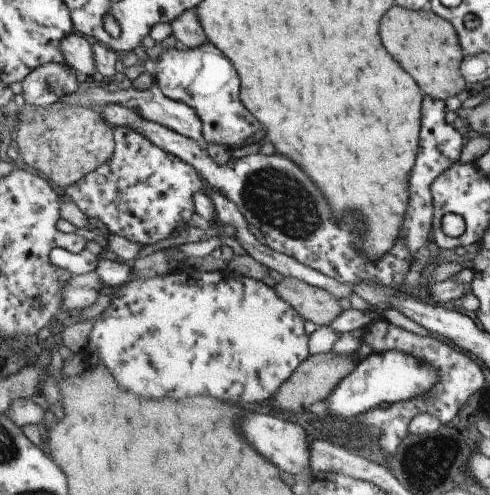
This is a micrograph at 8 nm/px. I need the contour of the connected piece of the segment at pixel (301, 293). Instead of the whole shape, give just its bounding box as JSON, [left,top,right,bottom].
[276,278,343,326]

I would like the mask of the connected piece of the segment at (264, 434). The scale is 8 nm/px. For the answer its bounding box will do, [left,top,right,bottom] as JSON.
[242,414,312,475]

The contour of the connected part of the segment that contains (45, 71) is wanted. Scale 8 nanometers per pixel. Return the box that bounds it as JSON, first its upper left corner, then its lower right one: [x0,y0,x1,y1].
[23,63,80,105]

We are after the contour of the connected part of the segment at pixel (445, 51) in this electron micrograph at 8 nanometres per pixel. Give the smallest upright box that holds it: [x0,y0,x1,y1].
[380,6,466,101]

